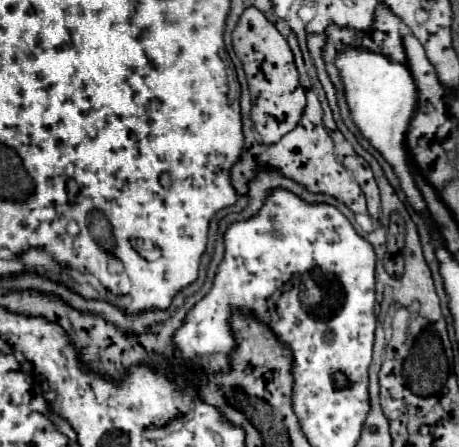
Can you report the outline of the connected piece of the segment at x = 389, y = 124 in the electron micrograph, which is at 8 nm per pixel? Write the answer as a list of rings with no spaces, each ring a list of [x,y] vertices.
[[[360,48],[344,50],[342,54],[338,54],[336,66],[340,70],[340,76],[346,88],[346,100],[350,106],[352,120],[356,122],[364,138],[368,138],[370,144],[394,166],[400,178],[402,190],[406,192],[410,204],[418,212],[426,214],[426,204],[422,200],[420,190],[416,188],[412,180],[410,168],[406,164],[406,152],[404,152],[404,138],[410,126],[410,116],[414,114],[414,100],[418,98],[410,70],[398,62],[390,62],[382,54],[372,54]]]

